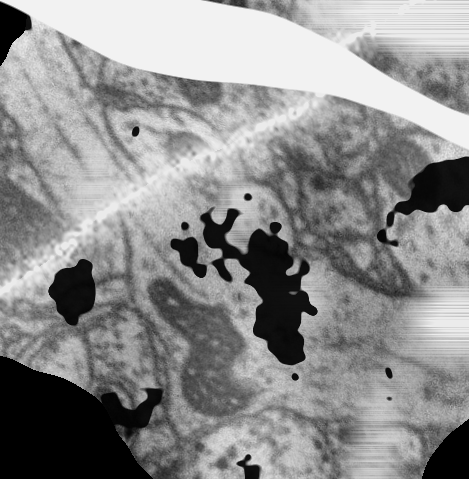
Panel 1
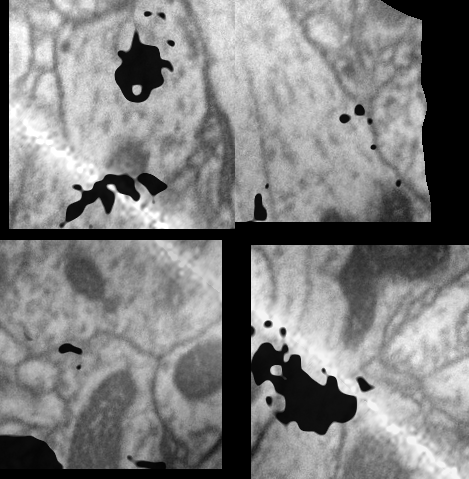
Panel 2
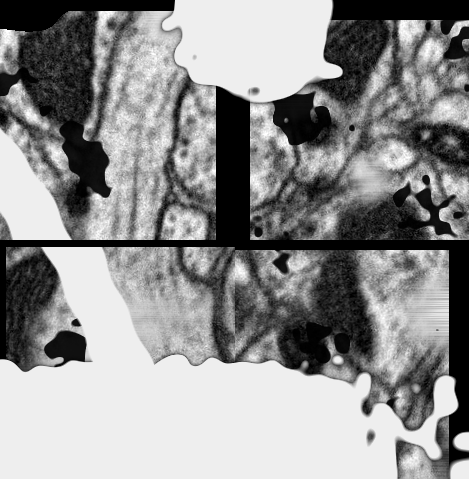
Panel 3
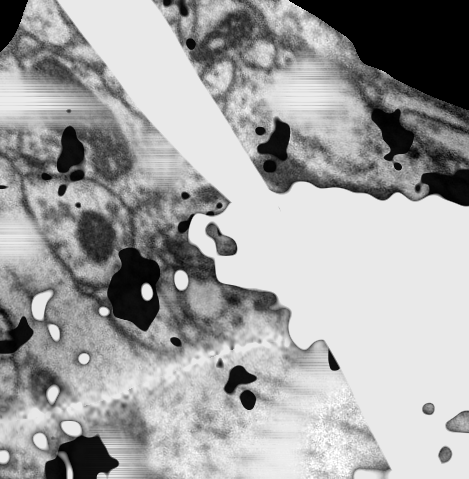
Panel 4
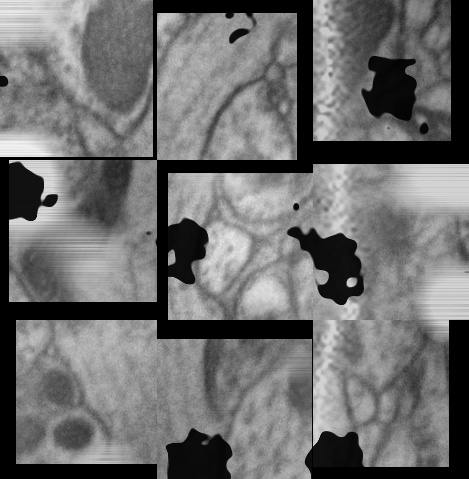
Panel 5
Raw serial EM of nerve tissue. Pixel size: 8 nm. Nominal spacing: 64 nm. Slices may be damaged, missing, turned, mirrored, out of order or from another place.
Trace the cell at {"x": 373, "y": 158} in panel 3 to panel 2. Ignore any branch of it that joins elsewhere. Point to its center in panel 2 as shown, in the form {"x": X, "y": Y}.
{"x": 34, "y": 371}

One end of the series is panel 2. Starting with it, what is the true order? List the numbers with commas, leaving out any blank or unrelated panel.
2, 1, 4, 5, 3

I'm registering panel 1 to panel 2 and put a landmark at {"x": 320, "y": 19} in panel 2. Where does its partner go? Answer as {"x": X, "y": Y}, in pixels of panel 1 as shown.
{"x": 414, "y": 446}

